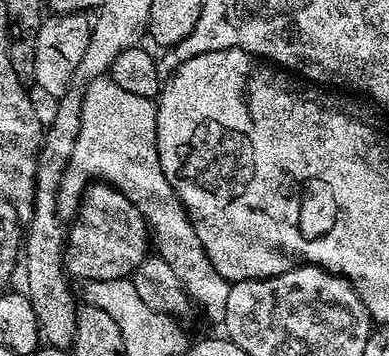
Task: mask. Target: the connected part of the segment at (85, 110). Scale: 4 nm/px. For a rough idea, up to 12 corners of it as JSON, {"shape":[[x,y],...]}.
{"shape":[[110,77],[83,87],[57,193],[74,220],[92,181],[145,217],[159,258],[219,325],[213,269],[161,169],[155,99]]}

